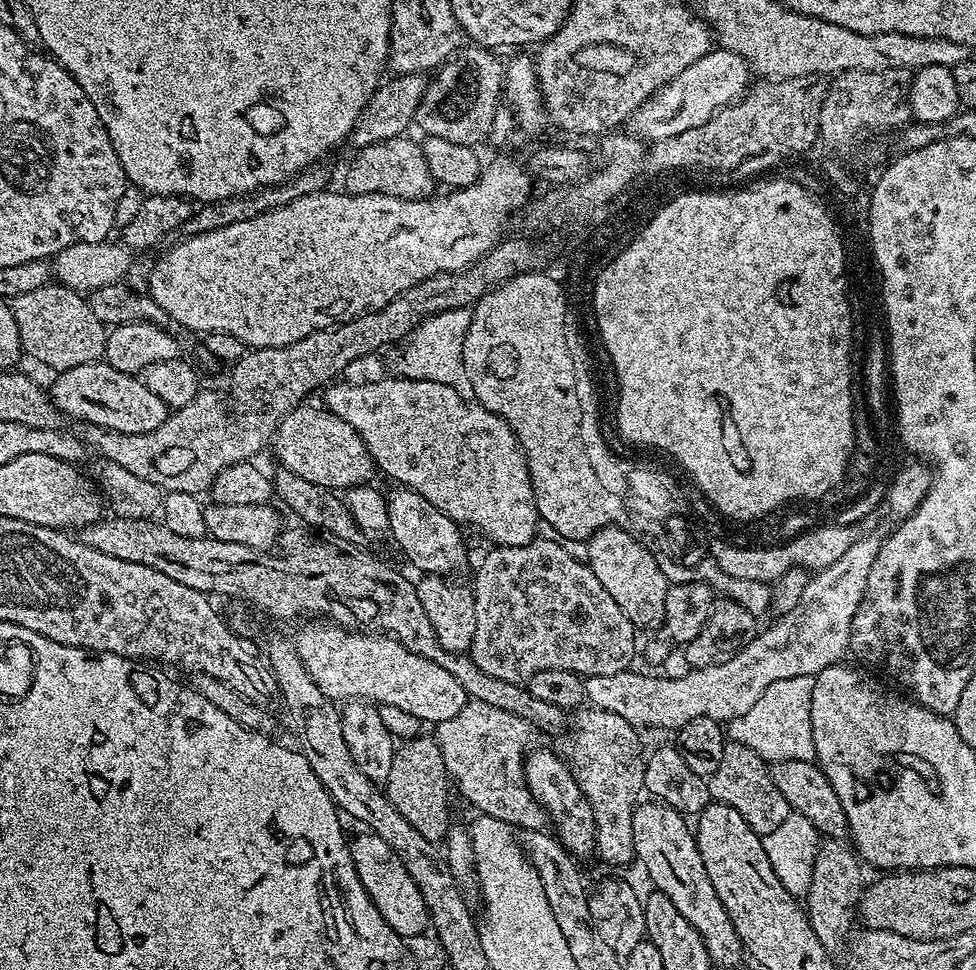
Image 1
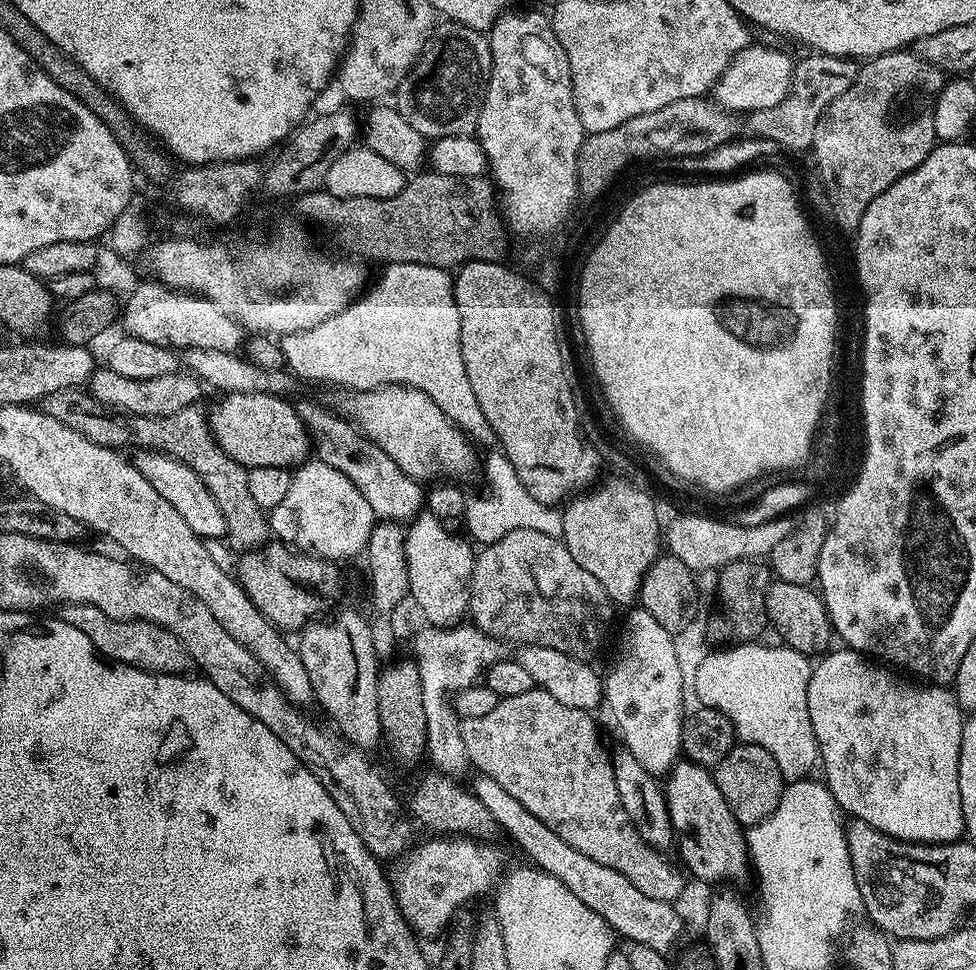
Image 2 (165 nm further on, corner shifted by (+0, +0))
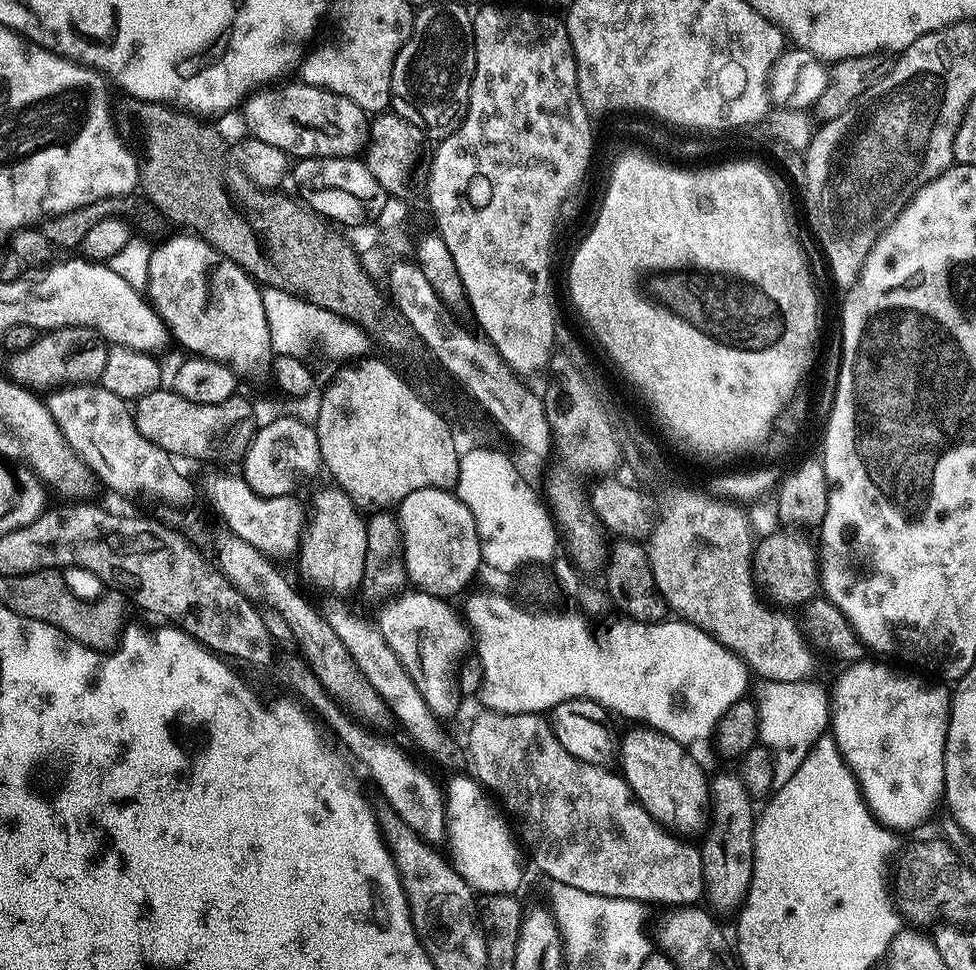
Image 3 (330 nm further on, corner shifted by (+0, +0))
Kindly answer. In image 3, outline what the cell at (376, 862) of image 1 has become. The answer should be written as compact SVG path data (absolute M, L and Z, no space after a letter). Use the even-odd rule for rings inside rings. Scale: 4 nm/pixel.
M469 775L456 776L446 786L447 829L448 842L447 859L456 873L468 885L480 894L490 896L507 896L519 893L520 883L524 880L524 864L520 861L522 848L518 843L517 833L510 823L509 817L498 807L497 801L486 791L483 784Z

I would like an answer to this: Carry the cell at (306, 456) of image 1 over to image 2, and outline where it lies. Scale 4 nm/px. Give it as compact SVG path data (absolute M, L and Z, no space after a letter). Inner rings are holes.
M229 392L219 397L220 404L216 404L207 413L208 431L212 433L212 439L216 444L244 468L249 470L254 468L265 468L274 466L275 468L291 469L299 466L309 459L310 437L306 426L298 418L295 407L282 396L271 396L265 392L255 392L254 394L234 394Z

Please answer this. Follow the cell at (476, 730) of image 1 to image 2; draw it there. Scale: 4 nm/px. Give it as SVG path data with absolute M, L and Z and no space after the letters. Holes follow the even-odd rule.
M534 686L526 694L497 699L490 714L465 720L460 729L471 767L494 778L538 822L546 822L562 842L570 842L586 858L626 874L649 898L679 901L685 873L676 869L665 853L650 847L630 822L618 798L618 786L614 786L609 749L604 749L592 718L592 712L562 706L558 698L550 698Z

